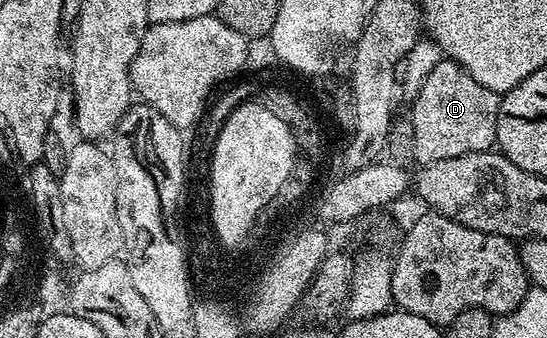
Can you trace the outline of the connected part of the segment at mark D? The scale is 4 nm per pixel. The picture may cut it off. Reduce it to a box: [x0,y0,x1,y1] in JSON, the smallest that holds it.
[408,60,499,164]

